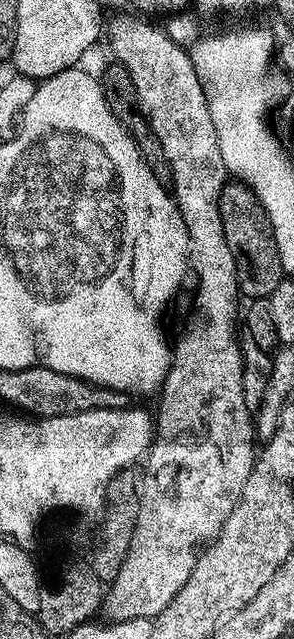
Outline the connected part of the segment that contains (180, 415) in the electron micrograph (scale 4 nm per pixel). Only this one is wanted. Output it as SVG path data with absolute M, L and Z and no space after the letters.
M116 18L112 22L112 27L107 27L106 34L112 37L112 50L116 53L115 61L126 68L126 72L130 72L130 80L134 80L134 92L136 93L136 102L140 106L140 113L143 114L145 120L150 124L150 128L154 132L154 136L158 136L158 144L162 144L162 152L166 156L166 160L172 169L172 184L170 187L171 193L176 200L176 206L180 210L182 220L188 229L188 261L190 263L191 273L196 273L196 307L192 310L192 315L188 318L188 323L184 326L184 331L180 334L180 339L174 342L170 350L170 361L168 364L168 374L164 378L164 384L158 391L158 399L160 398L160 407L154 410L154 439L152 448L146 455L144 466L144 491L139 491L139 504L136 523L133 525L133 534L130 536L129 550L125 554L125 558L121 562L121 566L117 570L116 577L110 582L104 595L102 603L102 614L108 622L125 622L126 620L134 620L135 618L147 618L149 620L157 618L162 612L162 608L166 608L166 604L170 602L178 592L178 588L182 588L182 584L186 582L190 576L190 572L194 568L197 558L200 557L201 550L220 534L222 524L226 524L226 520L230 516L230 512L234 512L234 508L240 499L242 488L246 484L246 480L250 476L254 463L254 450L252 454L252 440L254 441L254 414L248 409L246 404L246 396L242 396L242 376L244 375L244 357L240 354L240 339L241 335L236 334L236 326L238 330L238 315L242 310L242 295L238 288L238 280L236 279L236 265L234 264L234 256L230 256L230 244L226 244L226 236L222 228L222 216L220 215L222 203L220 201L220 193L225 182L229 181L230 175L228 169L224 167L222 160L222 152L218 148L218 136L214 128L214 120L210 120L210 112L208 111L208 97L204 94L204 85L200 83L200 77L196 74L196 66L192 62L191 53L184 49L181 45L169 40L163 33L160 34L156 30L151 30L148 26L143 26L142 23L132 20L127 22L124 18Z

